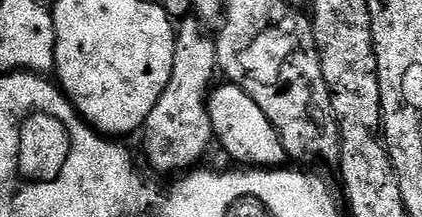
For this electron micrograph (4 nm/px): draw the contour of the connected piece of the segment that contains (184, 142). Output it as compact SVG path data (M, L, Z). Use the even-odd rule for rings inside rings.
M194 17L178 20L173 49L173 73L169 77L169 85L165 85L165 93L161 93L157 105L153 105L153 113L149 113L141 128L145 157L152 169L159 173L177 175L188 172L200 164L198 162L211 147L211 111L207 108L207 90L210 89L215 75L217 76L219 58L215 39L203 31L206 31L204 24Z

